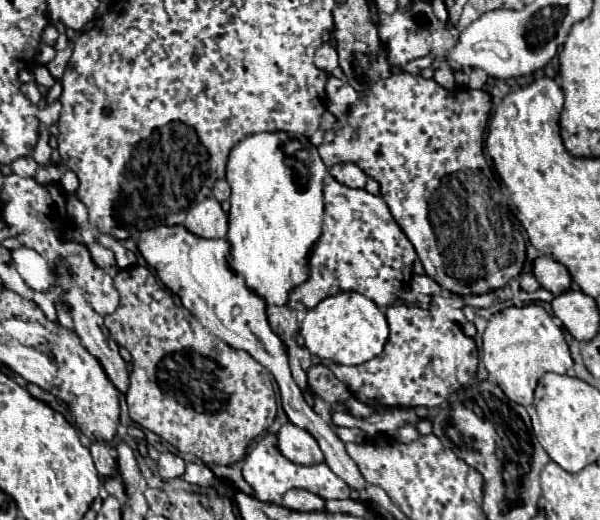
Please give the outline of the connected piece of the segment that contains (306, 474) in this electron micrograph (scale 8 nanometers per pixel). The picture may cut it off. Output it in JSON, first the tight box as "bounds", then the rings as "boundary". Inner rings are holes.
{"bounds":[241,434,347,504],"boundary":[[[263,434],[259,438],[259,442],[251,448],[251,452],[243,460],[243,468],[241,468],[243,480],[255,492],[255,498],[259,498],[265,504],[279,504],[283,494],[291,488],[309,490],[311,494],[319,496],[321,500],[327,500],[327,498],[343,500],[343,498],[347,498],[345,484],[327,468],[325,462],[311,464],[311,466],[299,466],[299,464],[289,462],[275,446],[277,446],[277,434]]]}

